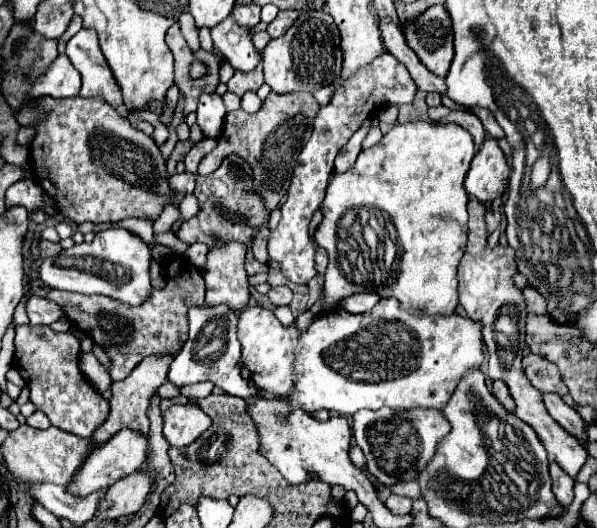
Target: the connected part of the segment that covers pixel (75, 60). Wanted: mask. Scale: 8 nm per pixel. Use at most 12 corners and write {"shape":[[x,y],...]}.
{"shape":[[95,29],[67,41],[67,57],[83,77],[81,97],[123,107]]}

